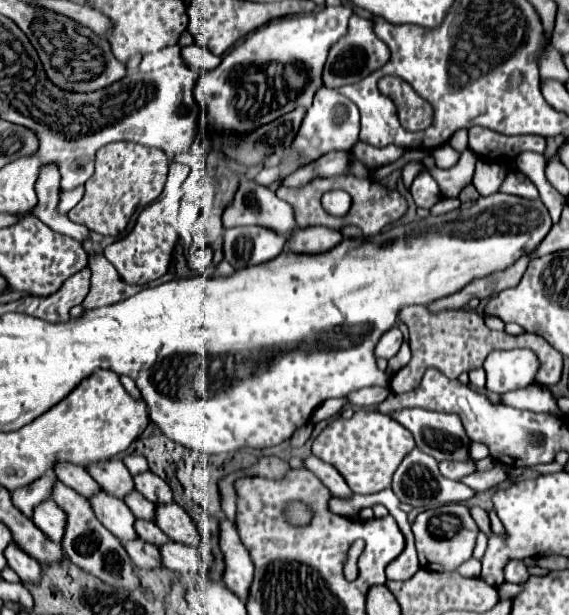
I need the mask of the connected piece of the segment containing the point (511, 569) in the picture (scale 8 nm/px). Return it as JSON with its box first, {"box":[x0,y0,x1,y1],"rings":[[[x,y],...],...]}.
{"box":[505,562,529,584],"rings":[[[509,562],[505,566],[505,580],[507,582],[513,582],[513,584],[521,584],[523,580],[527,580],[529,574],[527,574],[527,568],[523,566],[523,562]]]}

